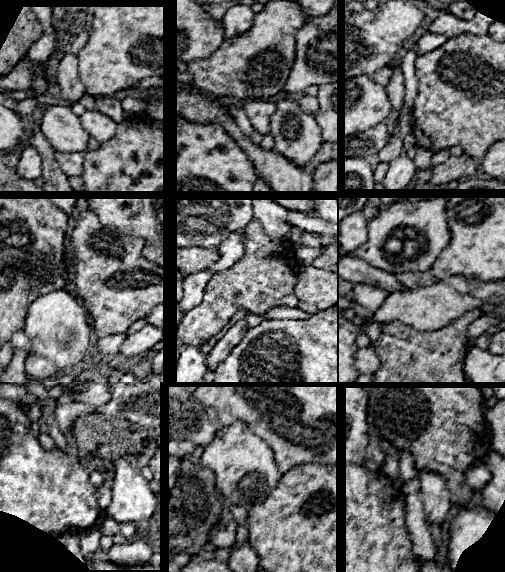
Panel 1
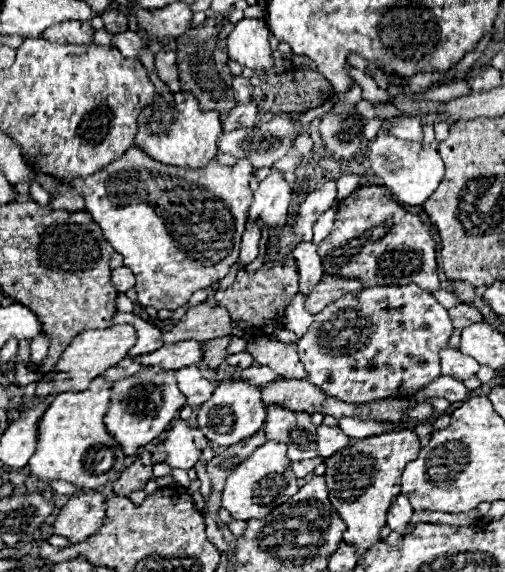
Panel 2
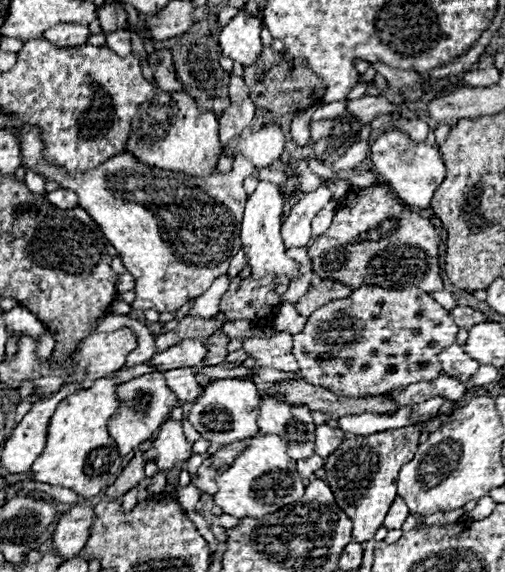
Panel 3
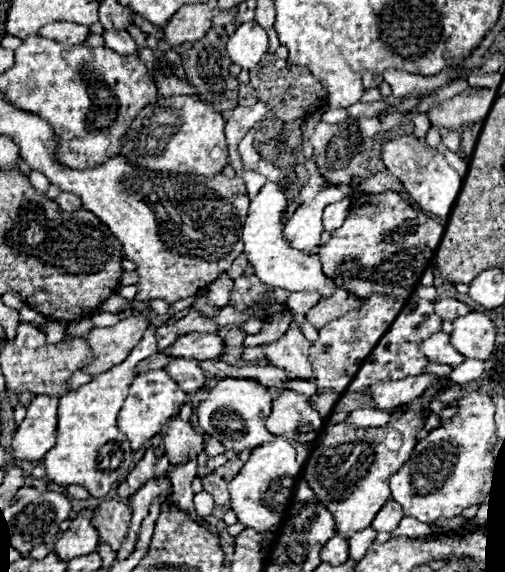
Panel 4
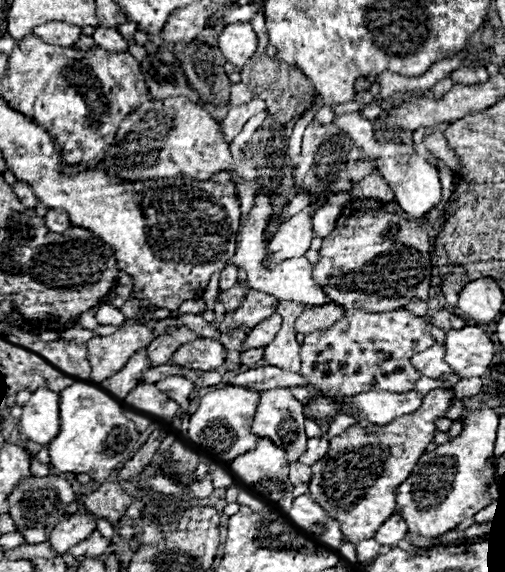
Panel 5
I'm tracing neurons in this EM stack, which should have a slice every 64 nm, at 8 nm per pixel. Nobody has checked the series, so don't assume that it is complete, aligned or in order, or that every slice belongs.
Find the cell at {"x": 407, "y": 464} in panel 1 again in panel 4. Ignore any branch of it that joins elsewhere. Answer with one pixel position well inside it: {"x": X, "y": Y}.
{"x": 38, "y": 179}

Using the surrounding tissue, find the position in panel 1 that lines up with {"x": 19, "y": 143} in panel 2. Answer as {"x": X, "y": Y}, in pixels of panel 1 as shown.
{"x": 399, "y": 528}

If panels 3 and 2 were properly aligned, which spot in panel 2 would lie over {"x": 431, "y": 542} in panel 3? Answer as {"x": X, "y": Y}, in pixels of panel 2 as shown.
{"x": 440, "y": 545}

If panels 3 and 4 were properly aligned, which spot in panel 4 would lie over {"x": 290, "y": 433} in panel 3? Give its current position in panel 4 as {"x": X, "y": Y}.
{"x": 302, "y": 443}

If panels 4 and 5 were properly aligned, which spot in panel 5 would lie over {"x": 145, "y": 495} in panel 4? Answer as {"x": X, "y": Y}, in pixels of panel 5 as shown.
{"x": 148, "y": 478}

